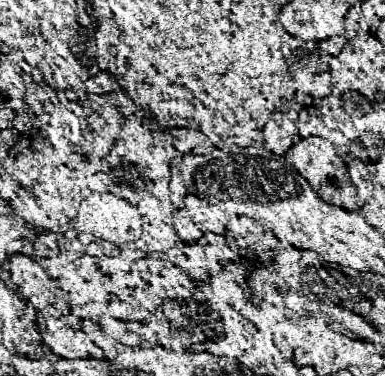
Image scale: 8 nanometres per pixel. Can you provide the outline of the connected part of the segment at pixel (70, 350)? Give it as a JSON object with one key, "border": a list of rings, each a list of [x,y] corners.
{"border":[[[48,318],[44,322],[34,322],[44,346],[58,358],[104,358],[104,352],[82,332],[70,328],[62,320]]]}

